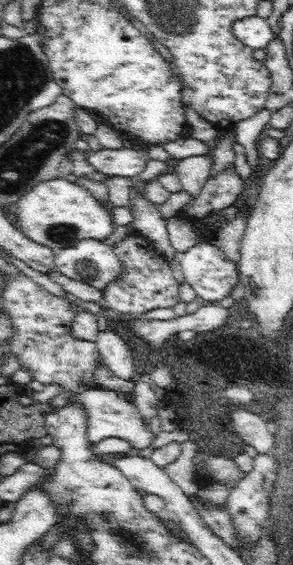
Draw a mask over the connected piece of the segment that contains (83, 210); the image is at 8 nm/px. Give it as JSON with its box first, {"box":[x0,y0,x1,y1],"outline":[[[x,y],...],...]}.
{"box":[16,178,114,252],"outline":[[[64,178],[40,181],[16,202],[20,231],[28,239],[50,248],[53,252],[76,245],[77,241],[103,241],[114,231],[110,210],[102,206],[84,187]]]}

